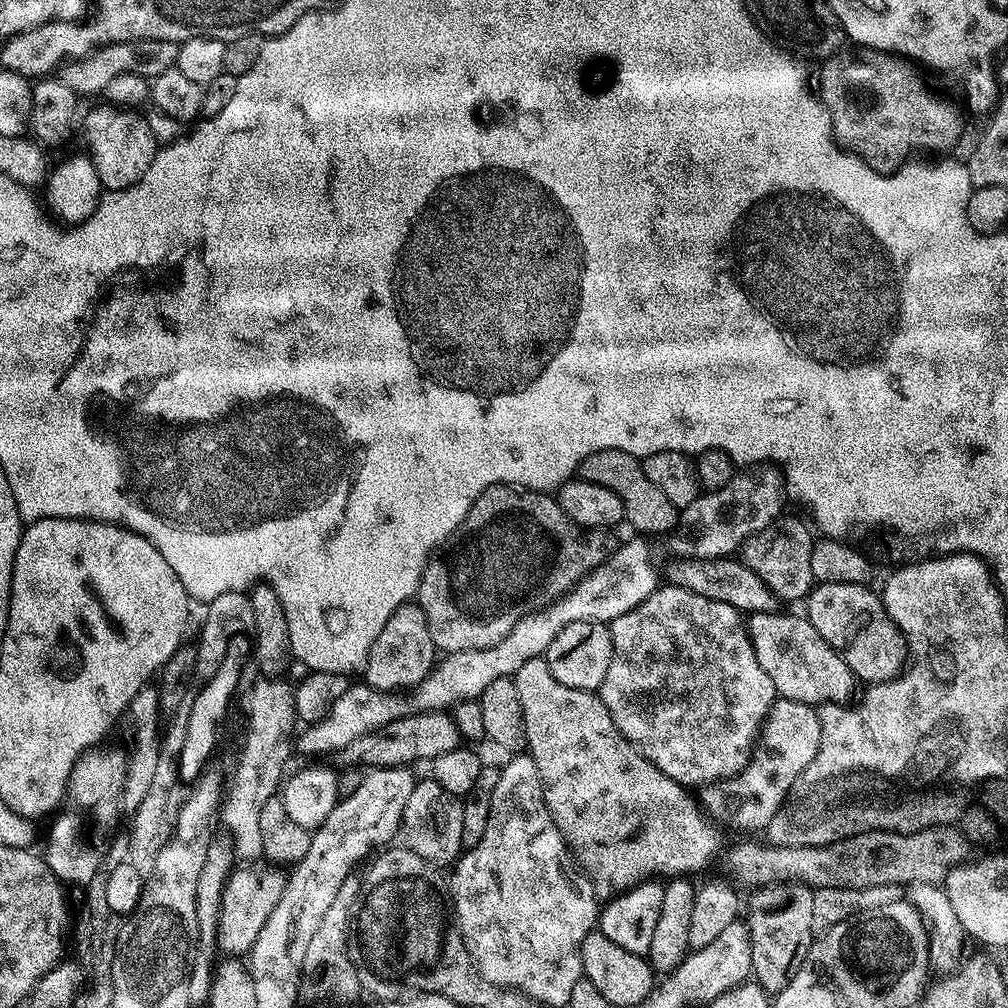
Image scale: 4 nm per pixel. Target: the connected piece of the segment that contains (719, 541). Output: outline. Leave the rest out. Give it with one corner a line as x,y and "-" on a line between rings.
765,462
737,471
726,486
713,492
701,491
700,497
682,509
678,524
688,535
691,555
699,560
732,556
755,532
771,526
781,515
786,485
779,467

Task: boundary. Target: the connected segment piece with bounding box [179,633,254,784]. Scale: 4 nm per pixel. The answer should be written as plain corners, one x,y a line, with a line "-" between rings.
236,634
230,638
226,646
226,655
218,669
207,680
202,689
192,697
191,708
188,716
188,729
183,743
182,754
179,762
179,776
186,784
195,783
204,772
207,764
205,761
211,756
217,742
220,728
226,718
230,700
240,682
242,670
251,659
254,650
253,639
247,634

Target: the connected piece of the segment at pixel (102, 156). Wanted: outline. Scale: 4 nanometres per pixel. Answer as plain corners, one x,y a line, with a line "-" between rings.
103,106
92,108
83,113
84,140
88,143
87,155
92,161
101,185
109,192
117,192
138,182
150,170
154,162
158,145
152,137
152,131
147,119
139,111
131,108

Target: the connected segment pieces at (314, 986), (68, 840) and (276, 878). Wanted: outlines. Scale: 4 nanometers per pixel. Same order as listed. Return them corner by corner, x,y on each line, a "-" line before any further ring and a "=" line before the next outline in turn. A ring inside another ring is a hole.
355,875
348,876
346,882
342,882
342,890
338,890
338,898
330,902
330,910
326,910
326,918
322,918
322,926
318,926
317,932
314,933
314,938
306,950
306,958
302,958
302,976
307,981
302,988
303,1003
352,1004
362,996
360,979
354,970
354,962
348,957
350,921
360,899
361,889
361,881
=
96,746
84,753
77,760
68,775
69,801
73,800
82,811
88,812
88,820
96,832
84,832
84,824
76,820
67,824
60,820
48,832
48,845
42,849
46,866
57,876
59,881
66,880
70,884
86,886
94,874
98,873
99,863
106,851
110,836
104,832
112,832
120,820
120,811
124,808
124,787
130,784
130,756
120,748
104,748
=
260,866
239,867
242,869
233,871
224,884
217,939
219,947
224,947
228,954
244,954
251,949
258,938
258,930
262,930
262,926
266,926
266,918
270,918
270,910
274,910
274,906
278,906
278,898
282,898
285,873
276,866
256,867

